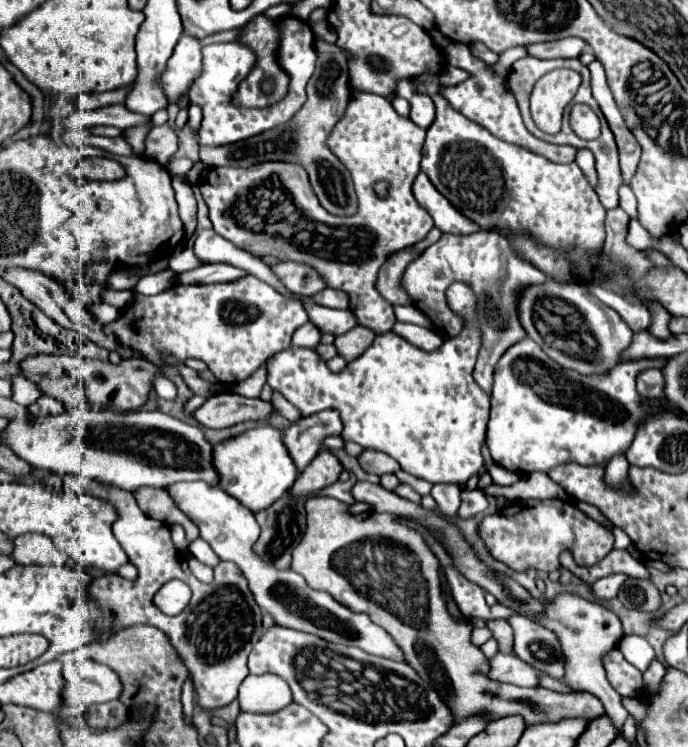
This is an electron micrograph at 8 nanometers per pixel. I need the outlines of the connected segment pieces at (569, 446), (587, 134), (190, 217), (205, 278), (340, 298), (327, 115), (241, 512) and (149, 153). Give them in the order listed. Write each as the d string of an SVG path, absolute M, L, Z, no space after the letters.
M525 337L523 341L515 343L513 347L509 347L503 357L499 359L497 367L495 367L495 385L493 385L493 399L491 399L491 419L487 425L487 447L491 451L491 457L497 465L509 469L509 471L523 471L523 473L533 473L533 471L549 471L555 465L567 463L567 461L577 461L581 465L599 465L603 461L609 461L613 455L617 453L625 453L625 449L631 445L635 431L637 431L637 423L643 419L643 415L647 415L647 403L639 397L637 389L635 389L635 379L641 371L651 369L651 367L661 367L665 365L667 359L639 359L639 361L627 361L623 365L617 365L611 373L607 373L607 377L583 377L571 369L563 369L561 373L561 365L555 363L551 357L547 357L547 353L543 353L543 349L529 337Z
M575 105L575 133L583 139L599 137L599 117L589 105Z
M173 179L173 189L179 203L179 216L183 223L185 239L188 239L197 228L197 203L195 203L191 187L183 183L181 179Z
M211 263L203 265L195 271L183 273L183 283L185 285L203 285L203 283L225 283L225 281L235 281L243 277L245 271L237 269L227 263Z
M325 289L317 295L317 303L323 307L331 307L331 309L349 309L349 297L343 291L335 291L335 289Z
M317 53L317 69L307 85L307 101L301 111L279 129L255 135L247 141L223 145L223 147L199 147L199 161L209 167L231 165L231 167L251 167L263 161L289 161L301 163L311 179L313 191L319 197L319 203L331 215L353 215L357 209L357 195L353 189L351 175L343 169L341 161L329 153L325 141L333 125L343 117L345 107L351 99L351 89L347 83L347 59L343 53Z
M195 481L195 483L175 485L175 489L171 489L171 497L175 499L177 507L199 527L201 539L205 539L211 545L217 557L239 565L239 569L243 571L243 575L247 577L251 585L255 601L259 603L263 611L273 615L277 625L305 631L331 643L353 645L377 657L407 663L395 639L383 627L373 625L373 621L367 615L353 613L351 609L337 603L331 595L311 589L299 573L291 569L281 571L281 569L275 569L271 563L263 561L253 551L253 545L259 539L259 525L255 521L255 515L247 507L243 507L239 501L235 501L231 495L223 493L221 489L209 489L209 485L203 485L203 481Z
M165 123L161 127L155 127L145 137L145 157L157 161L159 165L167 167L169 159L177 151L177 135L173 129Z

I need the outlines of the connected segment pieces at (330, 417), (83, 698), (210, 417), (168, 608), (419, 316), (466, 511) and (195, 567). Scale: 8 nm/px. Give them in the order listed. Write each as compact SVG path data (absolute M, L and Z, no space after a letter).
M327 409L309 417L301 417L299 421L291 423L289 429L283 433L283 441L301 473L311 459L319 453L323 439L329 435L341 435L341 417L335 409Z
M97 661L65 663L67 689L63 691L65 705L93 705L115 701L123 693L119 675Z
M217 393L207 399L207 403L197 409L195 419L211 429L225 429L243 421L263 421L275 407L269 401L247 399L235 393Z
M169 581L157 595L155 595L155 605L165 613L165 615L179 615L191 599L191 589L183 581Z
M409 305L409 307L395 307L395 315L397 315L397 321L415 323L415 325L421 325L421 327L431 327L429 317L425 313L421 313L419 309L415 309L413 305Z
M465 489L461 493L461 507L457 513L459 513L459 517L471 517L471 515L485 511L485 507L487 507L487 499L479 489L475 489L475 491Z
M187 557L187 563L189 563L189 569L195 573L195 577L199 577L203 583L211 583L211 577L213 577L213 569L199 563L195 557Z

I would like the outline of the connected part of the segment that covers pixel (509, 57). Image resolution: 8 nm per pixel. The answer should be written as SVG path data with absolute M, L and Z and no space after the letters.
M511 47L511 49L507 49L507 51L503 51L501 55L499 55L499 65L495 65L495 71L497 73L507 73L509 71L509 67L517 61L517 59L523 59L523 57L527 57L529 53L527 53L527 49L525 47Z

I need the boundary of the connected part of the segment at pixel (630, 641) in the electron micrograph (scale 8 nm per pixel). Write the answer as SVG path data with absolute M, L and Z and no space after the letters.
M631 635L631 637L623 637L619 641L619 651L625 655L625 659L635 665L641 673L647 671L649 663L653 661L653 647L643 639L643 637L637 637L637 635Z

